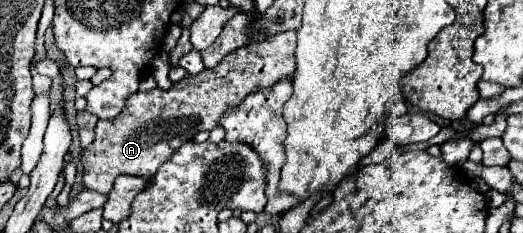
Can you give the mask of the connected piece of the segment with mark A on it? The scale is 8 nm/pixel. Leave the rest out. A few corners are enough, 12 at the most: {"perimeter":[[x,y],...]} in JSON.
{"perimeter":[[295,31],[133,93],[83,149],[85,189],[151,177],[249,93],[291,79]]}

